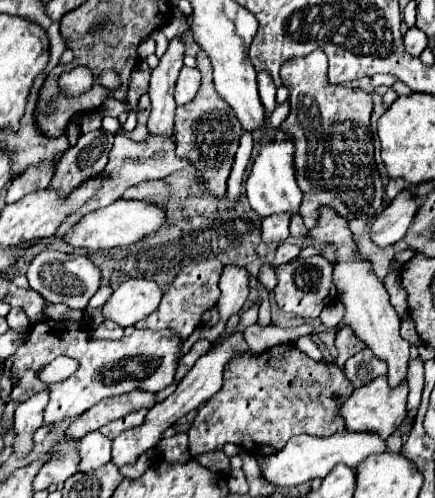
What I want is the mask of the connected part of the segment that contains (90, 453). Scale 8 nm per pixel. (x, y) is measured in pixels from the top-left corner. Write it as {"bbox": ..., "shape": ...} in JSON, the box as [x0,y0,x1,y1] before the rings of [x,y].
{"bbox":[79,430,111,472],"shape":[[[99,430],[91,432],[89,436],[83,436],[79,440],[79,452],[81,452],[81,472],[97,470],[99,466],[107,464],[111,460],[111,440],[103,436]]]}

